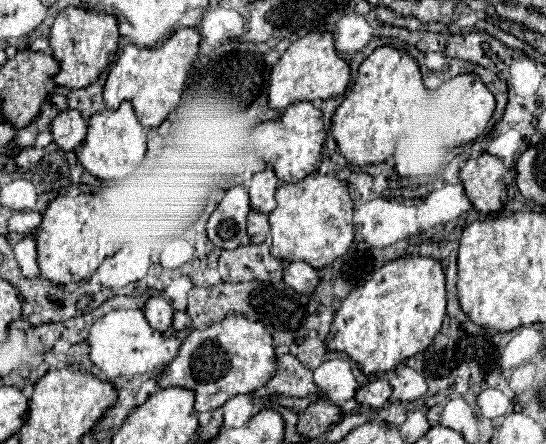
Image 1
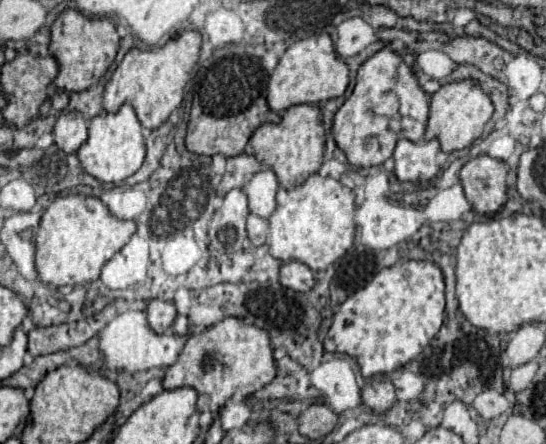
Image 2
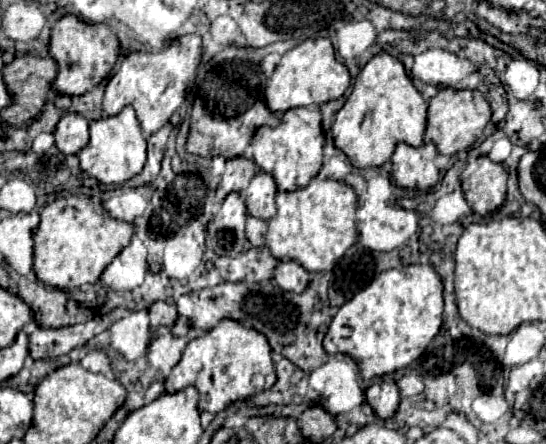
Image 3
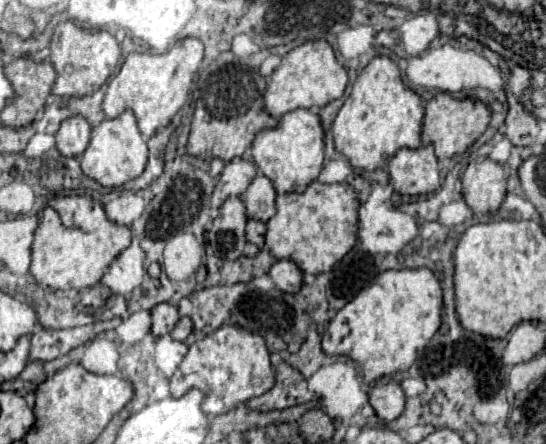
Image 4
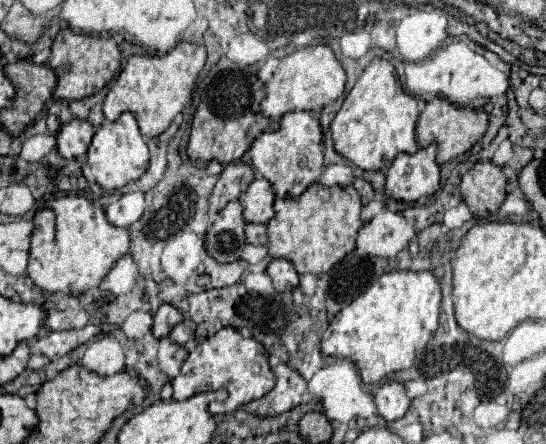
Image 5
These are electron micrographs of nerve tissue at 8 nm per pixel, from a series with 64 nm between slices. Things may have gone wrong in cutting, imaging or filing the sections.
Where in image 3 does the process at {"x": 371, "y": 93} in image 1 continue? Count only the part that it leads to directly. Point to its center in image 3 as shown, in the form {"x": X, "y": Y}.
{"x": 385, "y": 108}

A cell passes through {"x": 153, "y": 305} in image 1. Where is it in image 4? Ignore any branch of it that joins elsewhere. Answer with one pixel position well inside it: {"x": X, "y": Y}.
{"x": 164, "y": 317}

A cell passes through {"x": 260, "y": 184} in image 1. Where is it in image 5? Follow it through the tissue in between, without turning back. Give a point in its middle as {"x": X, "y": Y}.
{"x": 258, "y": 199}

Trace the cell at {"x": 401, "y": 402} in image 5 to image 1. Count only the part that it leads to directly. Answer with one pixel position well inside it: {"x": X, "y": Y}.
{"x": 376, "y": 394}

